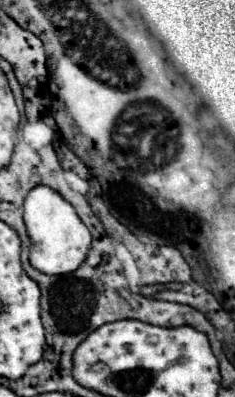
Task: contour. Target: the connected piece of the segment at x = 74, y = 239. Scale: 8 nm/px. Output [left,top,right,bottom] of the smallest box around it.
[24,185,90,275]

